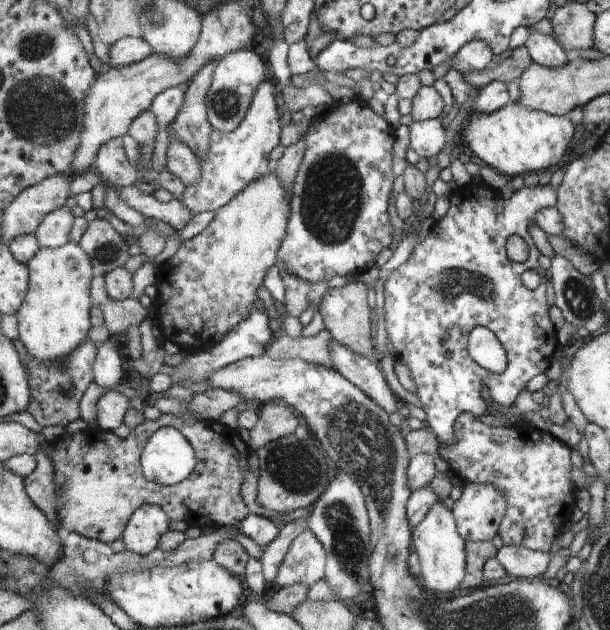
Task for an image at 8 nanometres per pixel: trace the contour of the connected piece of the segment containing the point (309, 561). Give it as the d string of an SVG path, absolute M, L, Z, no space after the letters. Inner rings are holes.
M310 529L302 531L290 545L277 570L275 581L280 588L304 583L309 588L326 578L327 551Z

